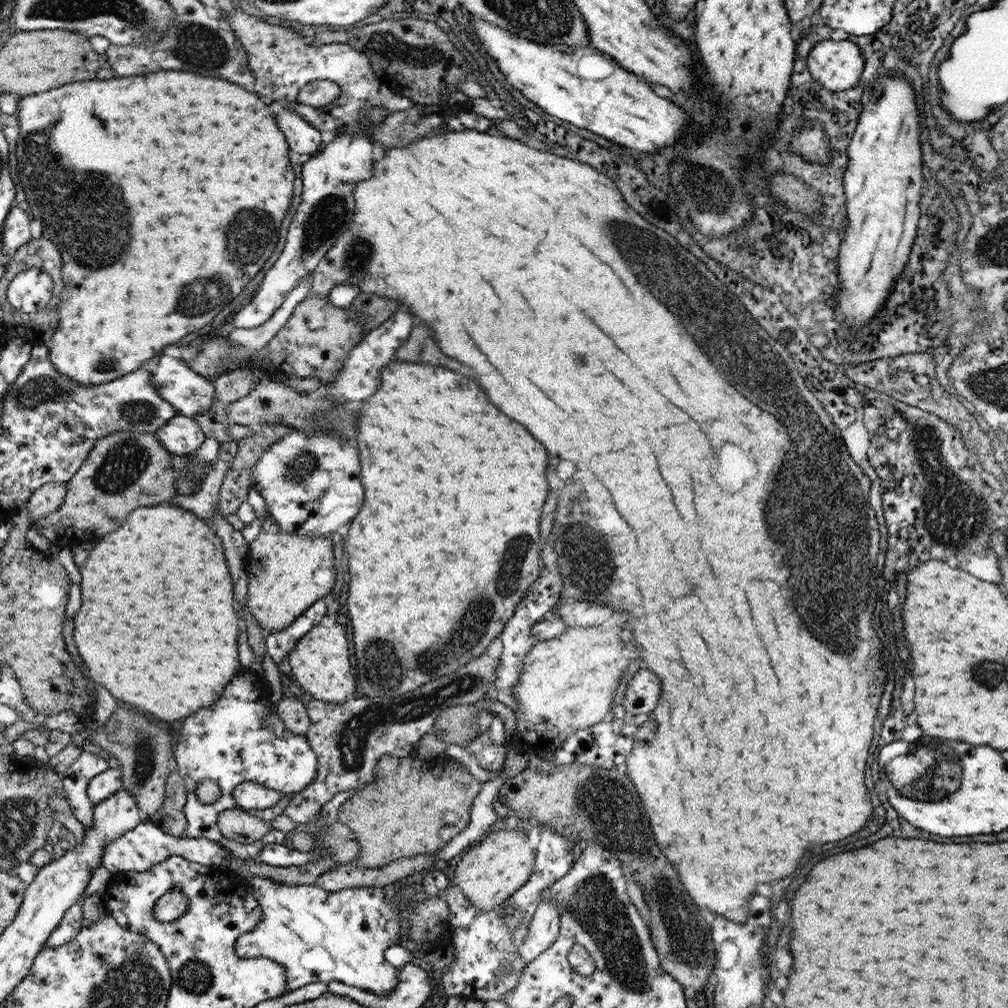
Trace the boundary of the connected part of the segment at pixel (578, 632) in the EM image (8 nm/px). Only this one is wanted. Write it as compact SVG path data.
M624 624L605 630L597 630L597 626L570 627L557 637L537 641L526 655L520 680L513 688L519 706L512 709L517 718L517 729L508 736L509 747L546 758L558 750L575 730L609 719L616 686L620 686L620 682L627 679L630 670L638 665L637 658L631 653L625 658L623 656L624 641L620 635L623 629Z

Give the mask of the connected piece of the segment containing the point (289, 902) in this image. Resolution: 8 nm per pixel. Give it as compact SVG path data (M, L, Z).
M259 876L248 879L248 882L248 890L263 908L262 919L258 927L238 938L235 953L240 958L264 957L282 963L288 974L285 994L313 982L321 982L325 986L332 980L373 992L378 996L385 996L395 990L401 970L386 961L384 950L396 944L406 945L403 913L408 901L421 895L420 886L406 885L396 891L392 898L386 898L382 887L363 886L328 892L315 884L290 886Z

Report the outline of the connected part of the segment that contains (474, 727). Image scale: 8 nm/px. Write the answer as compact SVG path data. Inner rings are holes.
M474 705L444 707L432 731L445 743L467 746L481 732L479 713L480 710Z

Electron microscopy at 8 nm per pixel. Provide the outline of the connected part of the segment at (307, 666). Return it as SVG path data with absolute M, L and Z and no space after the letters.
M318 624L310 629L300 640L296 641L294 648L289 652L291 674L296 678L295 683L303 688L309 698L318 699L324 703L343 703L355 697L356 681L350 672L350 648L348 648L346 632L340 624L332 628L324 628Z

